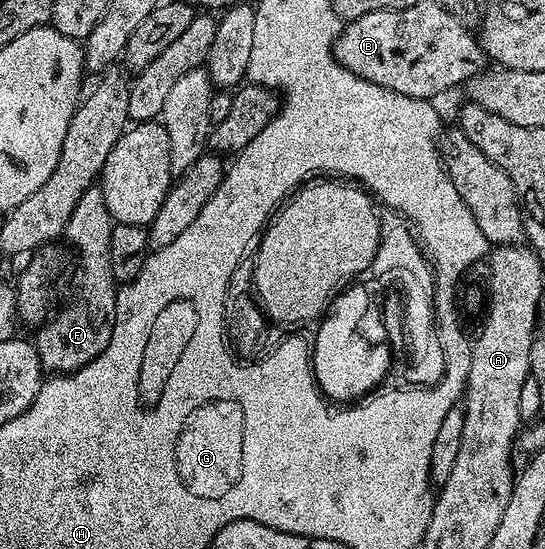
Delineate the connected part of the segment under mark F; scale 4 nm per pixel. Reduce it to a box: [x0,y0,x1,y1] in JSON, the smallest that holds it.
[35,186,119,374]

